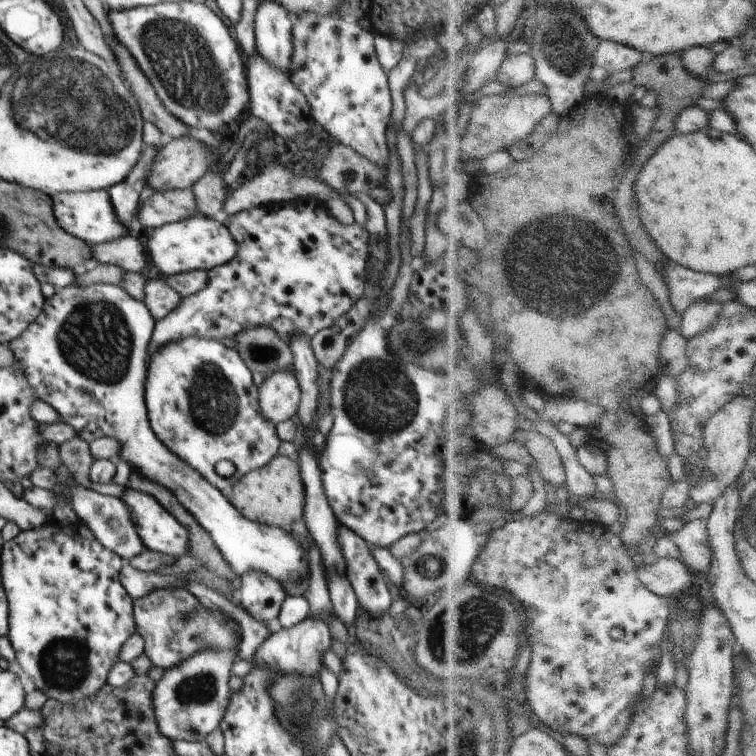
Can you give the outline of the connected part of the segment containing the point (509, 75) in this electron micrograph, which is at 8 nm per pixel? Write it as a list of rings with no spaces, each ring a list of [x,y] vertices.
[[[532,53],[507,55],[496,80],[506,86],[517,87],[537,78],[537,62]]]

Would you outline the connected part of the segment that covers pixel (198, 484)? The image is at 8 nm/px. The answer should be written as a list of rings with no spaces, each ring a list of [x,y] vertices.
[[[94,283],[90,286],[70,286],[55,291],[54,295],[44,303],[38,318],[20,334],[16,340],[9,342],[15,360],[22,364],[22,374],[26,376],[34,396],[46,402],[56,410],[60,421],[74,428],[76,435],[86,442],[92,442],[98,437],[114,438],[120,442],[119,459],[129,464],[132,470],[146,476],[148,480],[168,488],[178,502],[200,523],[202,529],[210,535],[222,558],[226,560],[230,570],[238,577],[246,572],[262,572],[270,576],[280,585],[290,580],[300,580],[308,576],[309,559],[304,546],[294,538],[292,532],[281,528],[252,522],[236,510],[216,486],[212,486],[198,470],[170,452],[154,434],[148,410],[146,408],[146,377],[148,344],[156,324],[144,301],[132,298],[123,286],[118,284]]]

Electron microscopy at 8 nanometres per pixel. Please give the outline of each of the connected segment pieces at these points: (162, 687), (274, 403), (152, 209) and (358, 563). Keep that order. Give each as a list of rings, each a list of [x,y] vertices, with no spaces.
[[[200,650],[194,656],[186,658],[164,671],[162,678],[155,683],[153,690],[153,709],[156,724],[160,734],[171,740],[183,740],[184,742],[202,742],[216,728],[219,728],[220,721],[226,712],[232,689],[228,685],[231,677],[231,670],[236,660],[237,651],[233,650]]]
[[[280,370],[265,377],[259,387],[258,406],[262,416],[278,426],[297,413],[301,396],[295,373],[292,370]]]
[[[174,189],[154,191],[140,206],[137,215],[140,224],[146,229],[198,216],[199,211],[192,189]]]
[[[342,524],[338,534],[338,544],[346,560],[347,579],[356,593],[359,606],[374,618],[382,616],[393,599],[381,568],[372,558],[369,543]]]

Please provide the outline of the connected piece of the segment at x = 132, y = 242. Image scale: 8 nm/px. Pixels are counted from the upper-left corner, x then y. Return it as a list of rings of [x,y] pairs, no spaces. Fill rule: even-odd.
[[[124,234],[122,238],[102,242],[102,244],[90,244],[92,257],[98,264],[113,264],[122,268],[125,272],[140,272],[144,275],[148,258],[143,239],[138,239],[130,234]]]

